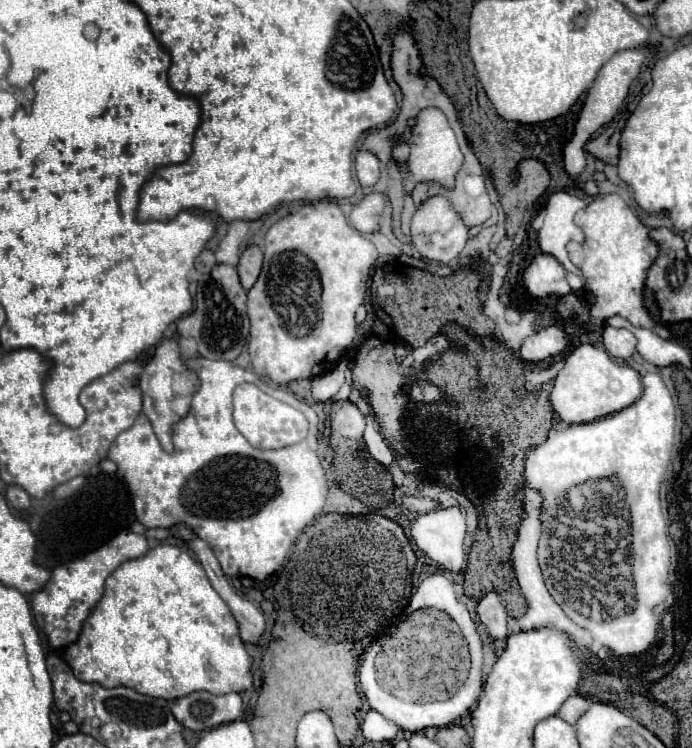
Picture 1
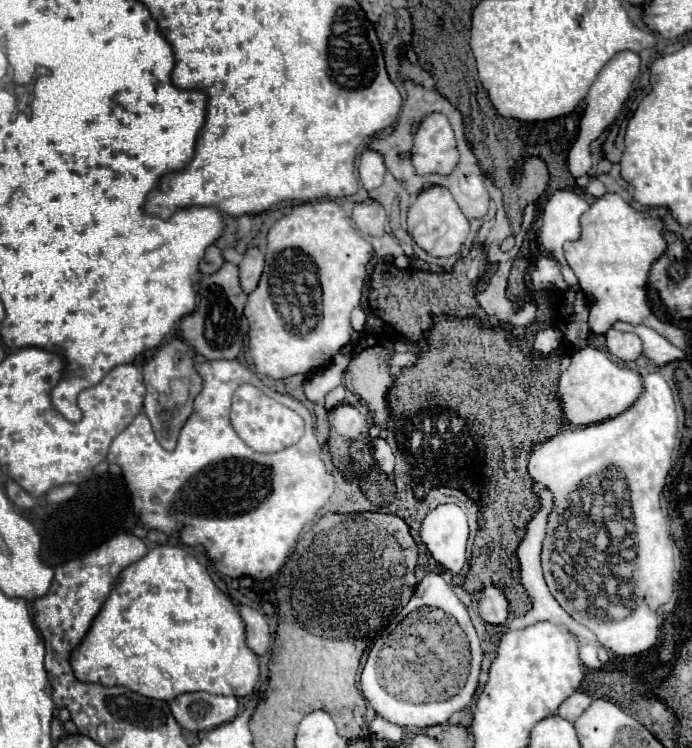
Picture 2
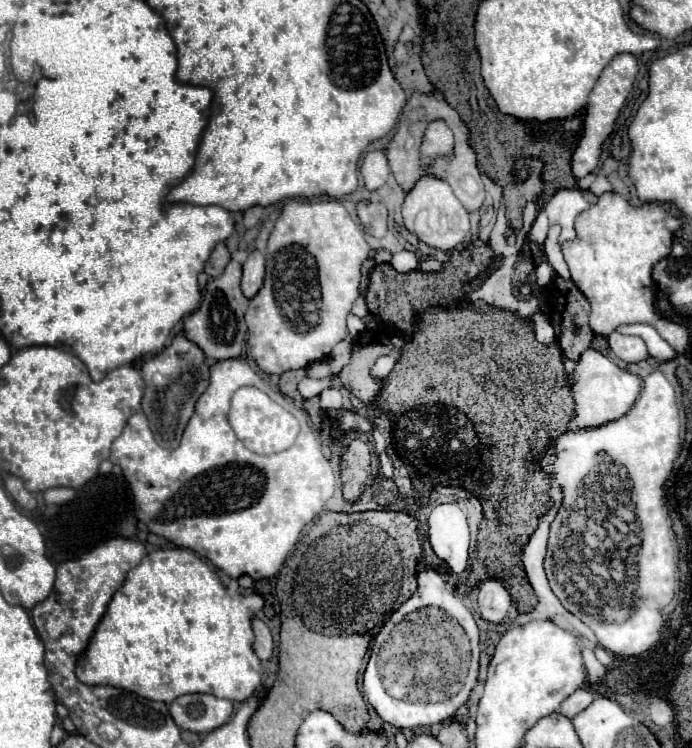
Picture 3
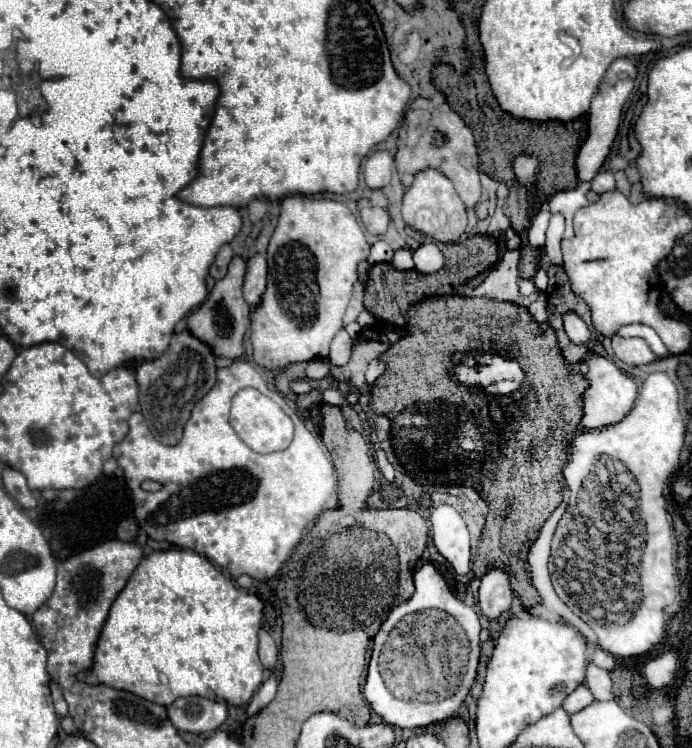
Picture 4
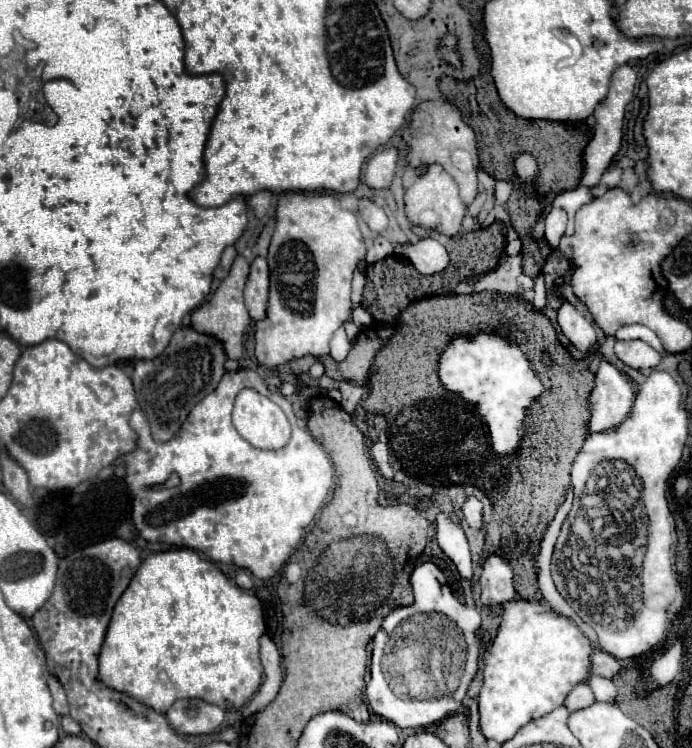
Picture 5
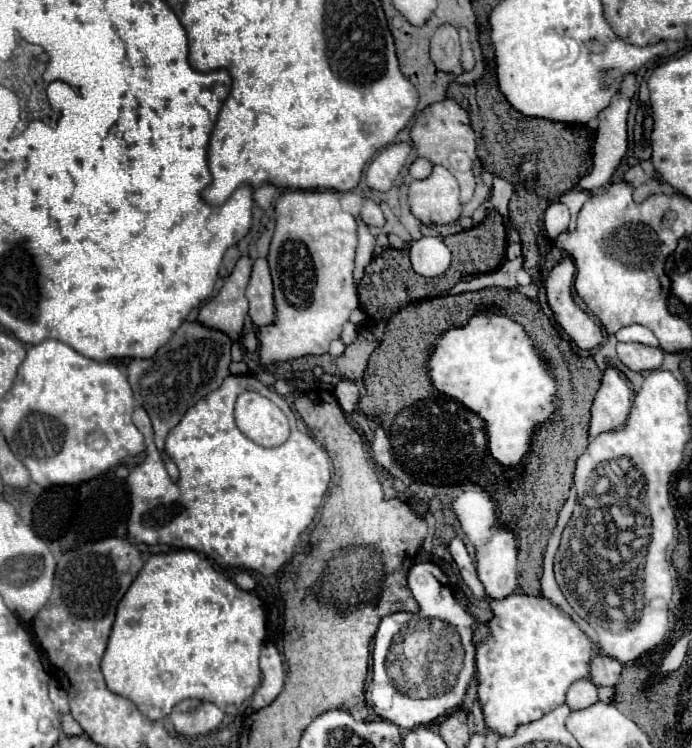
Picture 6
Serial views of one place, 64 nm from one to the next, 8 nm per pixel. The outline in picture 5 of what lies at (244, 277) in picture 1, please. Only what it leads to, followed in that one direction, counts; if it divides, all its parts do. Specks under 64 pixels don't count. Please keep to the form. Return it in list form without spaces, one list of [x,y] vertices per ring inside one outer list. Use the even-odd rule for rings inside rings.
[[[256,256],[250,264],[250,276],[244,288],[246,308],[252,320],[260,320],[266,316],[268,304],[268,264],[264,256]]]

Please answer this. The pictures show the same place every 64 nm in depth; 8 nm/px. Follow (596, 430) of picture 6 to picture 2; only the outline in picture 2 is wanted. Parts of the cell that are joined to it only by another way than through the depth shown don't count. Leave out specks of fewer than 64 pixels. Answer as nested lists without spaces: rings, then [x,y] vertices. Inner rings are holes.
[[[586,346],[582,350],[574,352],[570,359],[570,366],[560,374],[557,399],[562,406],[563,419],[574,426],[588,426],[588,424],[602,422],[606,418],[614,418],[614,416],[622,414],[626,408],[630,408],[634,404],[634,400],[642,392],[642,376],[636,370],[622,368],[622,366],[614,364],[608,358],[608,354],[602,352],[602,350],[598,350],[598,348]]]

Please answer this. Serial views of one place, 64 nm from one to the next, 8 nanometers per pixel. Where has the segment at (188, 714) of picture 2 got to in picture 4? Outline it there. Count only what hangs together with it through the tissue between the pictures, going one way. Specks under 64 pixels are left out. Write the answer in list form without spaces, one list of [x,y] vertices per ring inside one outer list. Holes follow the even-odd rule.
[[[200,696],[178,698],[168,708],[168,716],[172,724],[182,732],[212,732],[226,720],[228,704]]]

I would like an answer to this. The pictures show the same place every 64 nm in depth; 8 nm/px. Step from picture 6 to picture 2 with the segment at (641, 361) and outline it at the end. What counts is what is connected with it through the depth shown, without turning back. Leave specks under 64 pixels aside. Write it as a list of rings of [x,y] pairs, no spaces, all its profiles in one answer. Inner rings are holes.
[[[610,328],[606,334],[606,346],[608,352],[624,362],[636,360],[642,354],[642,340],[636,334],[630,332],[618,332],[614,328]]]

